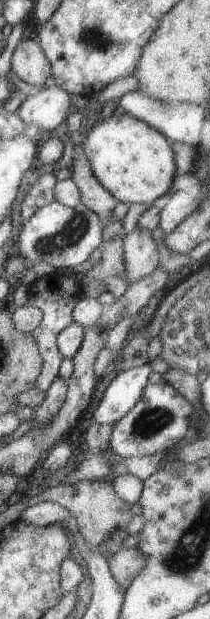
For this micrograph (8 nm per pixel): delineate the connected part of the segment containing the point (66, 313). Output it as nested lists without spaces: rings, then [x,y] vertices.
[[[54,273],[44,279],[36,280],[32,286],[28,289],[29,303],[35,308],[42,310],[42,321],[31,334],[37,341],[38,351],[42,356],[42,372],[39,378],[36,380],[36,390],[40,392],[48,392],[54,384],[54,380],[59,377],[59,369],[64,360],[63,355],[57,346],[57,337],[62,330],[65,330],[70,324],[73,324],[72,312],[74,306],[81,300],[80,285],[72,280],[70,276],[64,276],[64,274]]]

